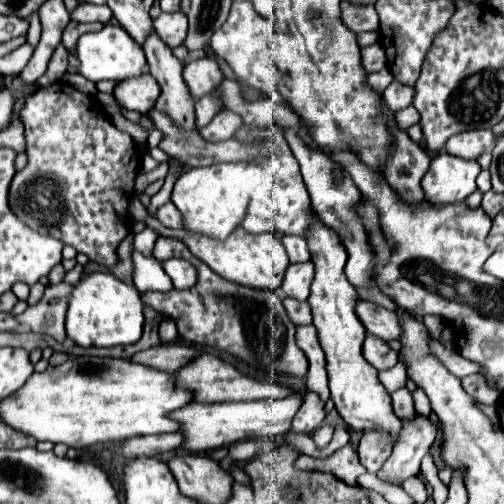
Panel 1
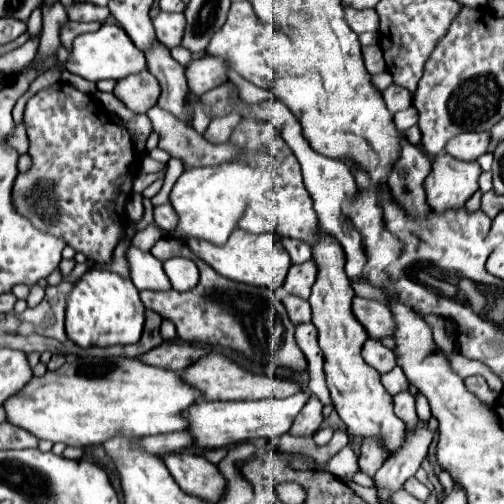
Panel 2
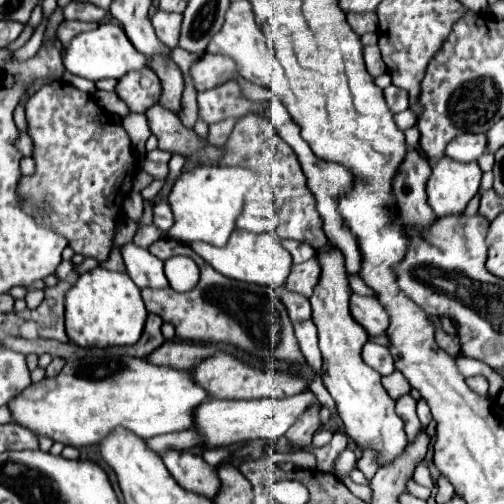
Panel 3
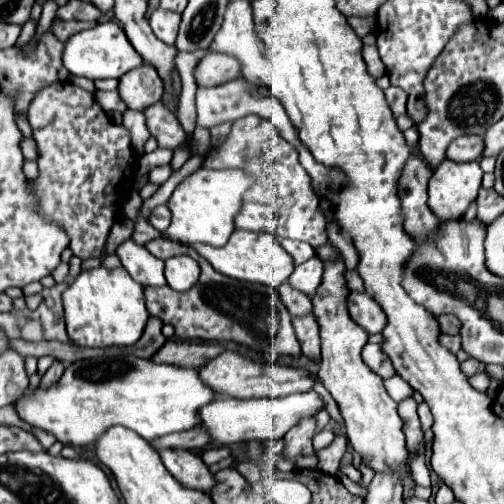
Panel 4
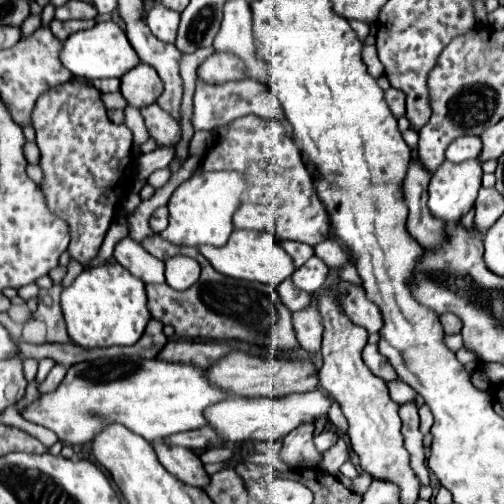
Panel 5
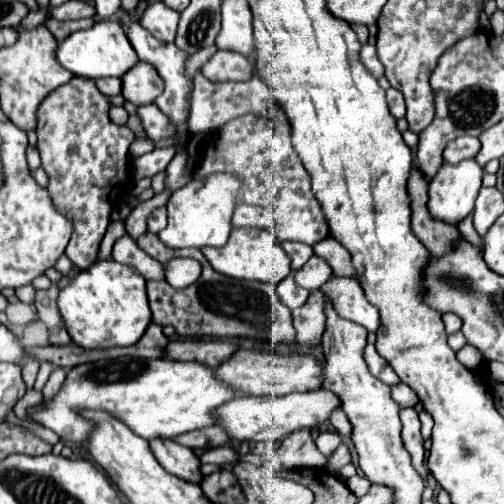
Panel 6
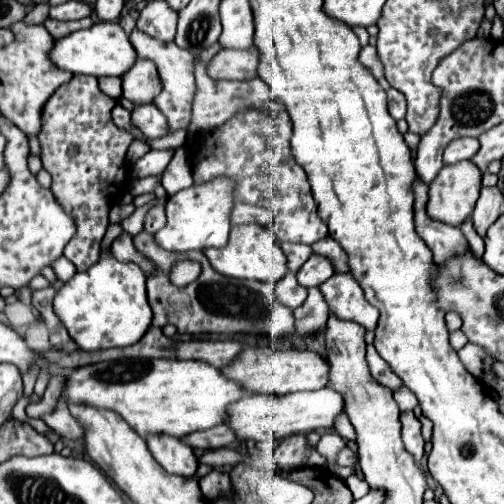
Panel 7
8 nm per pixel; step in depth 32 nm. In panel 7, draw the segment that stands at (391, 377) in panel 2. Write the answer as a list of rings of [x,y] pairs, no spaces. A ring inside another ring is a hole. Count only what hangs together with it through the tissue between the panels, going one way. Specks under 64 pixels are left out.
[[[406,386],[396,388],[392,394],[394,394],[394,400],[398,402],[400,410],[414,410],[414,408],[416,408],[416,404],[418,404],[418,400],[416,400],[414,392],[412,392],[412,390],[408,390]]]

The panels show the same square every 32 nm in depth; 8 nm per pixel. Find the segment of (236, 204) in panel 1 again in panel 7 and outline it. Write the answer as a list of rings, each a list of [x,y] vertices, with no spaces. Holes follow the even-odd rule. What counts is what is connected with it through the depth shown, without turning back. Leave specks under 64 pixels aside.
[[[218,176],[206,184],[192,184],[190,188],[172,194],[166,202],[168,222],[160,232],[156,232],[156,242],[172,252],[224,246],[230,234],[230,212],[234,206],[234,190],[236,182],[232,178]]]

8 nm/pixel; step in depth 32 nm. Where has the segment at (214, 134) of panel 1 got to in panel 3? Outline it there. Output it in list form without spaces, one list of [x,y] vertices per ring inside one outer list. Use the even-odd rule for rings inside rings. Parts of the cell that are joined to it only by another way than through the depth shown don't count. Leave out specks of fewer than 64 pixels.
[[[230,118],[230,120],[222,120],[218,124],[212,124],[210,130],[208,130],[208,142],[212,142],[214,146],[224,146],[234,124],[236,124],[238,118]]]

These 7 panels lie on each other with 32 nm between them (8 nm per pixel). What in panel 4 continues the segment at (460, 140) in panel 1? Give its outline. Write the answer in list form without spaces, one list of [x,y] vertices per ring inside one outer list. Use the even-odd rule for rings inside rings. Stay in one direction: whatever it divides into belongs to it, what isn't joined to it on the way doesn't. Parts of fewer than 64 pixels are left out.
[[[458,136],[446,150],[446,158],[454,162],[472,162],[478,160],[484,152],[482,136]]]

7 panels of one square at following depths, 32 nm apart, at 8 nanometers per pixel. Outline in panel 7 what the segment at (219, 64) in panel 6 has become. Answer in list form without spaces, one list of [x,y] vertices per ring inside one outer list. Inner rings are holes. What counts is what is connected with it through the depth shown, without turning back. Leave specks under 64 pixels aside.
[[[220,50],[208,62],[206,72],[214,80],[252,80],[258,74],[258,50]]]

